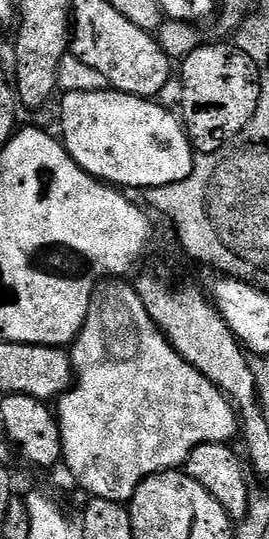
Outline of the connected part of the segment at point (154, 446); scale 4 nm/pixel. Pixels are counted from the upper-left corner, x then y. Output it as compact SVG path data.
M108 278L100 281L99 285L95 287L95 291L93 291L89 300L89 308L83 321L83 327L79 329L79 335L70 345L69 355L73 371L73 385L57 400L57 417L59 431L61 432L61 444L63 445L61 462L64 467L67 465L67 470L75 477L76 484L81 489L88 490L87 494L92 498L127 504L133 497L134 490L143 480L151 474L174 471L176 468L182 467L193 448L197 448L206 442L227 444L232 441L231 437L236 437L239 420L235 408L231 404L231 399L226 394L222 394L209 379L201 376L201 372L197 372L197 368L193 368L193 364L186 362L171 347L167 337L157 328L157 324L153 324L149 312L145 312L145 304L141 304L138 289L132 283L130 286L127 280Z

